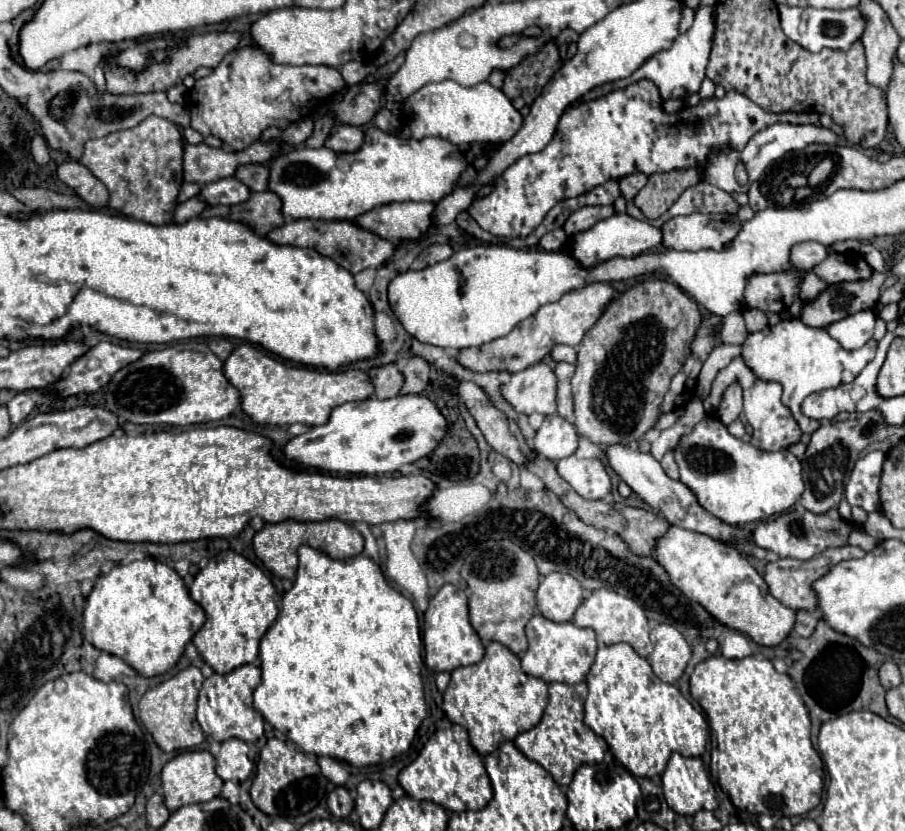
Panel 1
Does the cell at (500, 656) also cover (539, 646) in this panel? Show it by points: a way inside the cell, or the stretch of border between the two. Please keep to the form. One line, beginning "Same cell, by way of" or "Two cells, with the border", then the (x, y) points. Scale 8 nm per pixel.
Two cells, with the border (519, 656), (522, 671), (524, 671), (526, 675), (537, 677), (538, 679), (542, 679), (542, 681), (545, 681), (547, 684), (549, 684)

